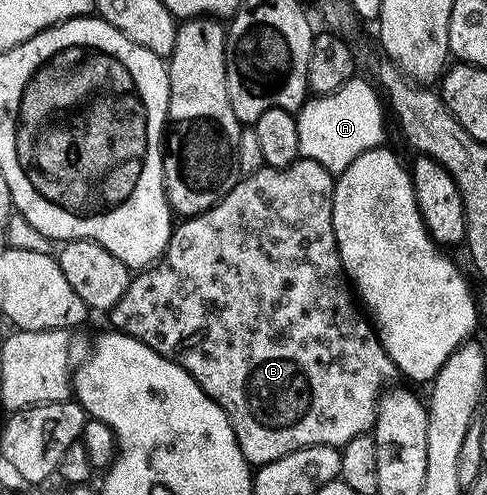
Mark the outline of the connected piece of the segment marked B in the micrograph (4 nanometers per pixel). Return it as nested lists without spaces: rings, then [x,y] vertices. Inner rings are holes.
[[[298,157],[294,163],[286,167],[261,166],[258,171],[238,178],[232,189],[213,207],[208,207],[202,215],[182,218],[174,226],[164,255],[156,263],[138,270],[130,278],[129,288],[107,315],[113,322],[110,323],[112,330],[119,331],[122,335],[130,335],[132,339],[140,339],[164,359],[178,363],[201,386],[203,393],[207,393],[209,399],[217,402],[219,409],[223,409],[223,413],[228,417],[239,449],[246,463],[250,465],[279,461],[287,453],[311,445],[327,445],[340,449],[347,441],[372,432],[377,421],[377,400],[383,394],[383,352],[372,322],[355,302],[354,288],[345,274],[344,265],[341,264],[333,224],[334,182],[334,172],[323,169],[323,165],[304,157]]]

